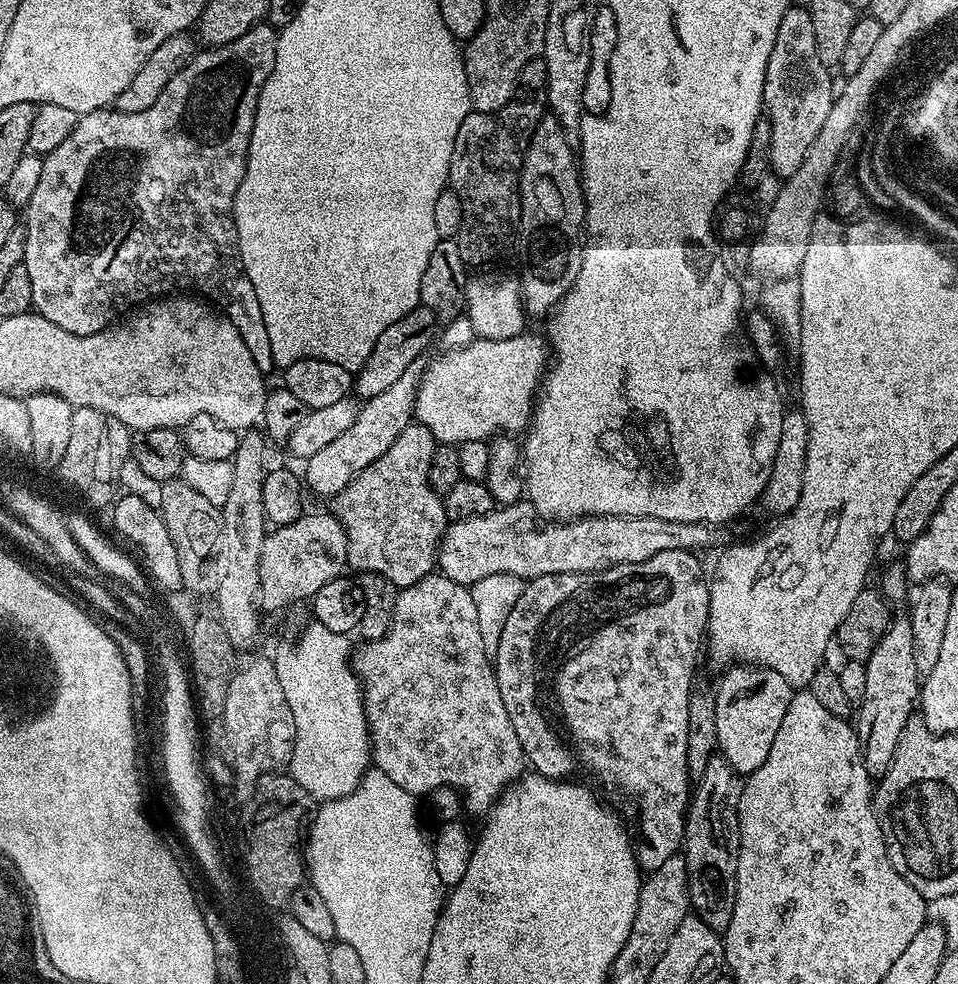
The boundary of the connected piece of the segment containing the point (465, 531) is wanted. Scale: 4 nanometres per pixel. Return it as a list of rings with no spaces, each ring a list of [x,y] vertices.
[[[517,502],[498,506],[482,518],[451,521],[440,540],[436,562],[443,576],[465,586],[471,586],[490,574],[514,574],[529,581],[535,576],[546,574],[601,572],[614,566],[646,562],[646,558],[654,558],[654,554],[662,554],[666,550],[699,553],[700,548],[719,549],[725,543],[724,532],[725,529],[720,526],[698,522],[666,522],[666,518],[653,516],[585,516],[578,520],[545,522],[536,515],[536,508],[531,502]]]

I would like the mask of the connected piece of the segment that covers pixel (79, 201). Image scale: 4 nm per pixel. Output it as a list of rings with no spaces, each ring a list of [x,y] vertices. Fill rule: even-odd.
[[[261,22],[250,30],[246,30],[246,34],[242,34],[242,38],[234,38],[234,42],[208,46],[197,51],[190,63],[182,70],[178,70],[178,74],[174,74],[174,78],[170,78],[166,90],[162,90],[162,94],[158,94],[158,102],[154,102],[154,106],[150,106],[138,114],[117,112],[111,107],[99,108],[93,112],[83,113],[77,119],[70,138],[66,138],[66,142],[62,142],[62,146],[58,146],[58,150],[54,150],[49,156],[44,157],[42,178],[38,178],[38,187],[34,189],[34,194],[30,197],[30,202],[22,216],[23,264],[27,273],[30,274],[30,285],[33,291],[32,308],[42,318],[54,322],[54,326],[62,326],[62,330],[70,330],[70,334],[89,336],[95,332],[104,331],[121,314],[151,301],[153,298],[163,298],[177,290],[187,290],[189,293],[207,298],[223,315],[228,317],[229,322],[238,330],[238,334],[242,334],[242,342],[246,342],[246,350],[250,350],[250,358],[254,358],[254,366],[258,366],[260,373],[268,374],[268,371],[276,368],[274,350],[270,350],[270,334],[267,332],[266,322],[262,318],[262,306],[258,302],[258,294],[254,294],[252,283],[249,282],[246,270],[242,266],[240,247],[238,246],[238,230],[232,211],[238,194],[238,186],[242,186],[242,178],[246,174],[248,147],[254,130],[254,118],[260,91],[270,70],[274,70],[277,54],[277,29],[267,22]]]

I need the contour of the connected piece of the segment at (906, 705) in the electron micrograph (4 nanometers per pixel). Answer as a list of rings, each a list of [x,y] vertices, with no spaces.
[[[902,614],[889,623],[878,646],[868,655],[866,668],[866,692],[854,716],[856,737],[862,750],[862,758],[869,776],[879,778],[886,774],[898,746],[898,738],[908,720],[913,719],[918,708],[922,677],[914,666],[914,634],[910,630],[908,616]]]

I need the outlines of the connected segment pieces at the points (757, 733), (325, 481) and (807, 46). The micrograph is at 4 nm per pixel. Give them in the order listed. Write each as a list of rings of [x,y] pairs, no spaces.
[[[732,666],[720,680],[720,689],[715,689],[716,698],[716,746],[719,755],[741,777],[748,777],[766,762],[770,746],[774,746],[774,734],[786,718],[786,710],[794,695],[792,685],[769,668],[759,666]]]
[[[419,363],[412,364],[410,370],[398,378],[398,382],[393,382],[382,394],[363,401],[354,423],[335,442],[330,442],[308,459],[302,468],[302,479],[311,495],[313,492],[316,496],[335,498],[355,476],[370,466],[370,462],[378,462],[378,458],[382,458],[382,454],[394,446],[398,434],[402,434],[402,430],[413,423],[421,371]]]
[[[793,6],[782,14],[782,22],[778,22],[778,34],[774,34],[774,50],[770,50],[770,62],[766,62],[766,78],[764,79],[763,115],[770,122],[770,152],[768,162],[771,171],[777,172],[780,178],[786,178],[802,166],[806,158],[806,150],[818,138],[818,130],[822,130],[822,122],[826,122],[826,114],[830,114],[834,99],[832,76],[829,65],[818,58],[818,46],[814,42],[814,22],[810,18],[807,7]]]

